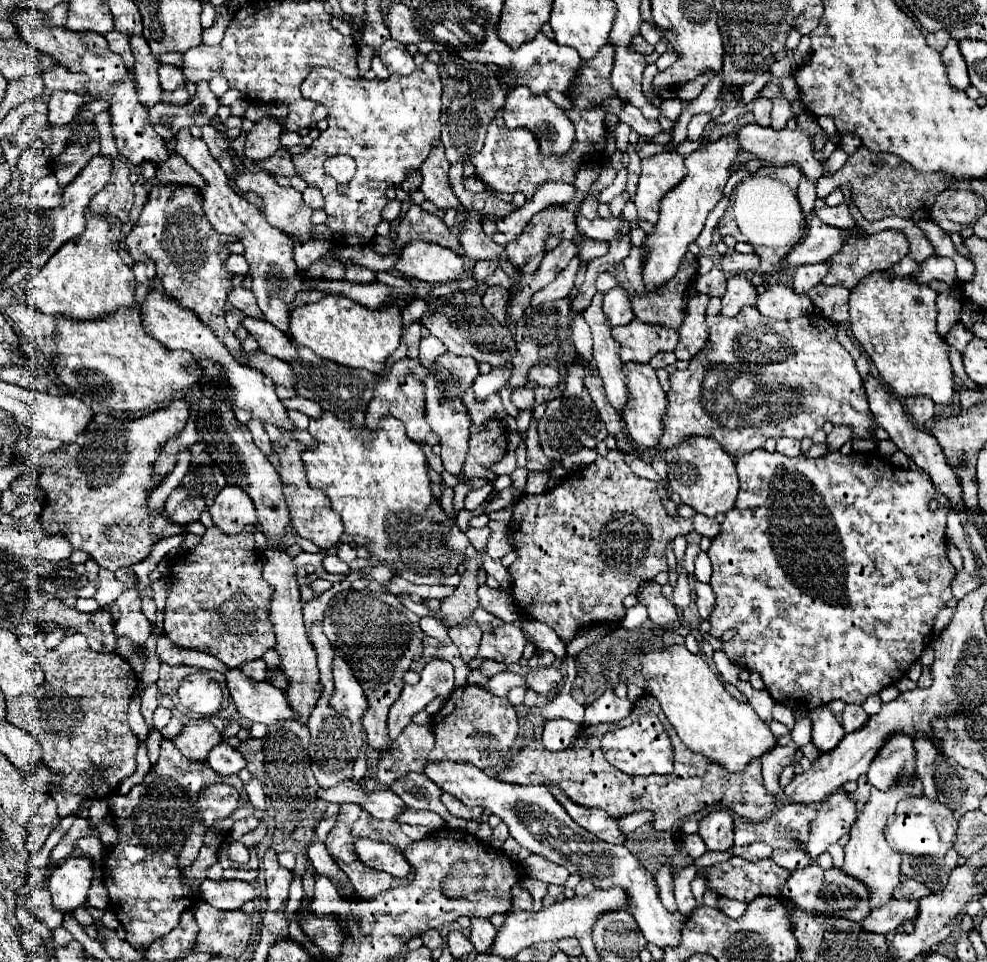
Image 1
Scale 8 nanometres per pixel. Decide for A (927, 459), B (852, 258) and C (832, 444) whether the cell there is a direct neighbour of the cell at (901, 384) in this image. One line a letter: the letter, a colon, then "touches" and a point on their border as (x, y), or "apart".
A: touches (893, 393)
B: touches (869, 274)
C: apart

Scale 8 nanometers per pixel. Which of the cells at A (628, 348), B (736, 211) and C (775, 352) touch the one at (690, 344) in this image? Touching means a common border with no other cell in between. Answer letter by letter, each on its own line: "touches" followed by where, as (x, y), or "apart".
A: touches (677, 341)
B: apart
C: touches (706, 340)

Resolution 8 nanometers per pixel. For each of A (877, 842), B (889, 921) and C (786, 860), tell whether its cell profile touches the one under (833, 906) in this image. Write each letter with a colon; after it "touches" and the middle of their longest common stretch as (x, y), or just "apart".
A: touches (863, 882)
B: touches (867, 916)
C: touches (803, 867)

